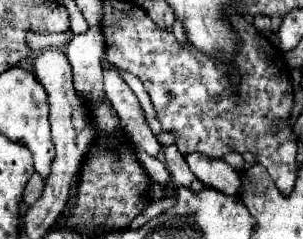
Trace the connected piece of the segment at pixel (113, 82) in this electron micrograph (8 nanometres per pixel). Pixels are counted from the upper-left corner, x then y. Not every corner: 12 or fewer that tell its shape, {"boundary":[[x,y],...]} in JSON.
{"boundary":[[104,71],[108,101],[126,137],[158,157],[162,145],[150,131],[134,91],[116,71]]}

